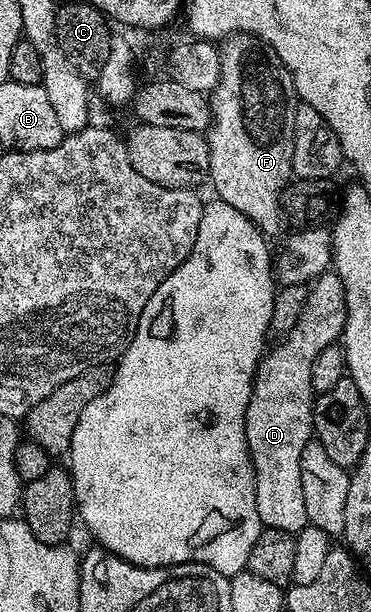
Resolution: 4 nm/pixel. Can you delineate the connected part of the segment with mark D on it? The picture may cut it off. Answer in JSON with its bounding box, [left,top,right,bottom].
[246,269,346,533]

